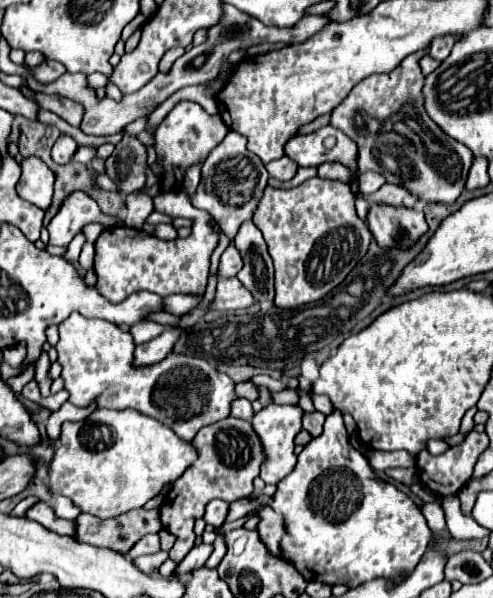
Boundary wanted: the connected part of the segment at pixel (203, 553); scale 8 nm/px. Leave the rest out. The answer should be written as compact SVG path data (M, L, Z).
M199 544L199 546L195 546L195 548L185 556L185 560L179 564L181 570L177 572L177 578L181 580L193 570L203 568L203 564L205 564L207 558L211 556L211 552L213 552L213 546L211 546L211 544Z

